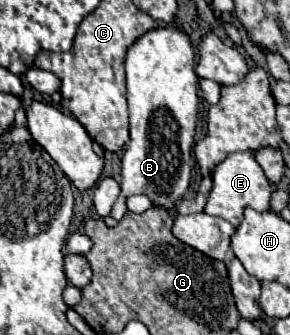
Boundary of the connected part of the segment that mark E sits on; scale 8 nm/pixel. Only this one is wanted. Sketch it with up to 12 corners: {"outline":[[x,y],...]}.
{"outline":[[252,151],[212,173],[204,211],[234,227],[244,207],[268,211],[272,183]]}

